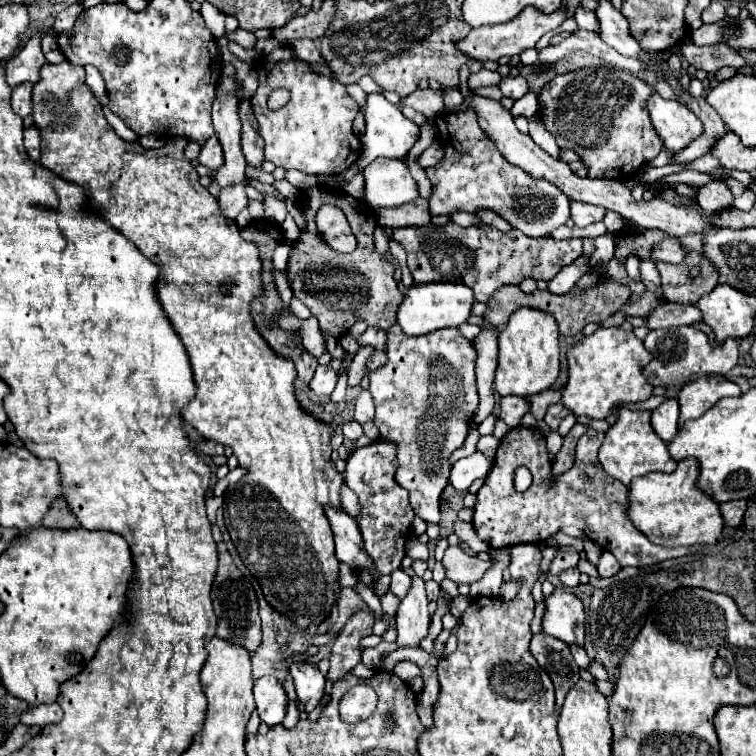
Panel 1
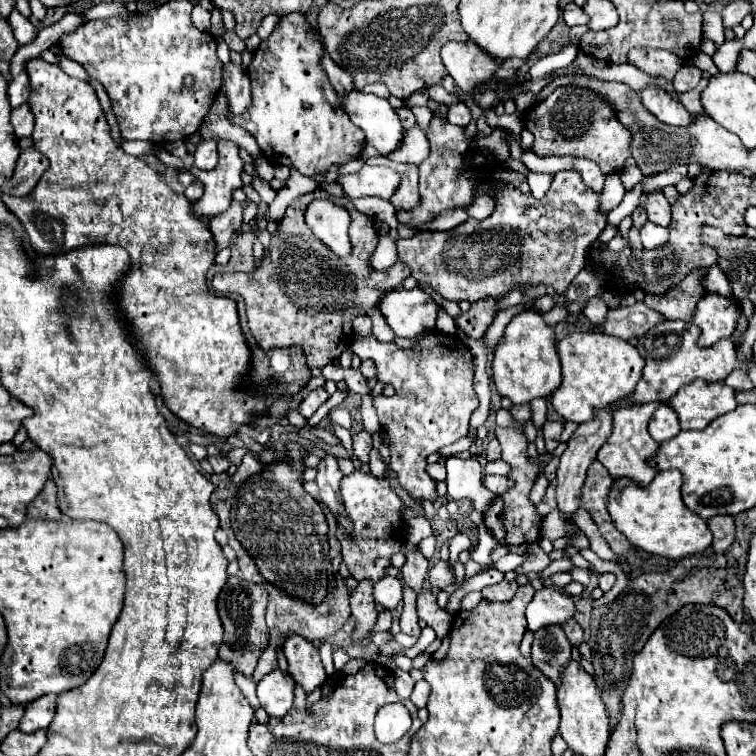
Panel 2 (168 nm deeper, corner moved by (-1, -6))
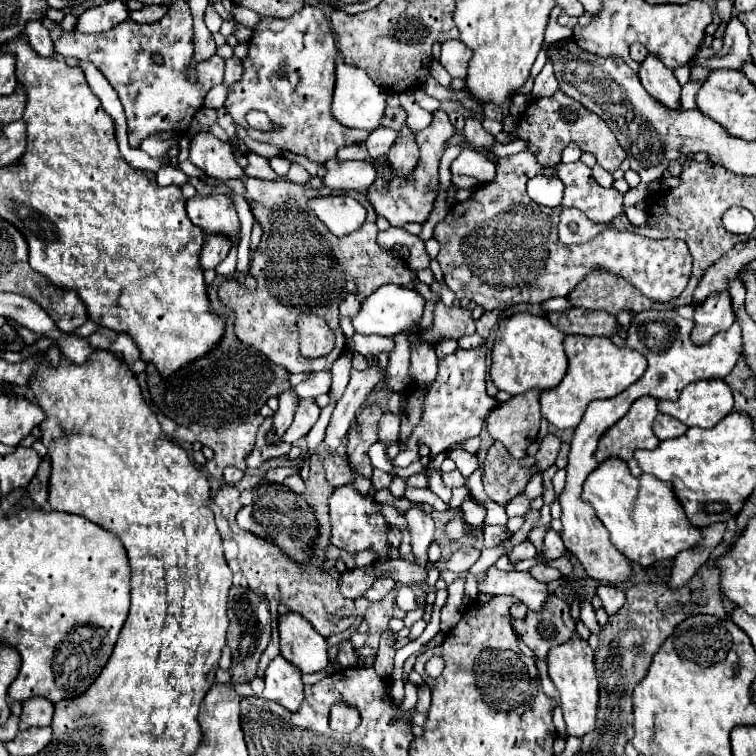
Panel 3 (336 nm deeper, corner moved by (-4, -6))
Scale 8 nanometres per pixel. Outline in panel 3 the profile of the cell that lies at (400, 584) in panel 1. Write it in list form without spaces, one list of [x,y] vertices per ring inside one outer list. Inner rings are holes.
[[[378,578],[378,580],[372,584],[372,588],[366,590],[364,598],[368,598],[370,602],[374,602],[374,600],[382,600],[392,588],[396,588],[396,582],[394,582],[392,578]]]

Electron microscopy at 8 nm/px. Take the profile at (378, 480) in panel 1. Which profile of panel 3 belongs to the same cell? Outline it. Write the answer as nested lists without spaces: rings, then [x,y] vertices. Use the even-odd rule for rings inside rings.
[[[340,486],[332,492],[328,498],[330,508],[330,542],[346,552],[362,552],[372,548],[380,560],[388,556],[388,538],[386,538],[386,520],[384,516],[374,508],[370,496],[362,496],[352,486]]]

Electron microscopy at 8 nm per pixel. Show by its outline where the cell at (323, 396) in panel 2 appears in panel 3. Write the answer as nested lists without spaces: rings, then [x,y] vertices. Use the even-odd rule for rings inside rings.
[[[300,398],[300,406],[296,410],[294,422],[290,424],[290,428],[282,436],[278,436],[274,428],[270,428],[266,432],[266,442],[272,444],[274,440],[282,440],[282,442],[292,444],[292,442],[296,442],[298,438],[302,438],[310,432],[310,428],[316,424],[318,416],[320,416],[320,408],[316,406],[316,402],[312,398]]]

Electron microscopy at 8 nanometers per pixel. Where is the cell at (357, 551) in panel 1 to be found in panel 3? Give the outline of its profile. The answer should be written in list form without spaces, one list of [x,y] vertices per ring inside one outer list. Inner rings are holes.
[[[378,364],[368,366],[362,372],[360,370],[350,372],[350,382],[348,382],[342,398],[336,402],[334,412],[332,412],[332,420],[325,431],[324,442],[329,453],[335,453],[342,444],[342,438],[344,438],[346,430],[352,426],[364,400],[374,390],[374,386],[384,380],[386,380],[386,370],[380,368]]]

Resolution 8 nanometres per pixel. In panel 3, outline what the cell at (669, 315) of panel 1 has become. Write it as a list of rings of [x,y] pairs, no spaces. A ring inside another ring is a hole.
[[[570,308],[566,312],[548,312],[546,318],[564,334],[612,336],[614,332],[618,332],[616,318],[612,318],[612,314],[600,314],[592,310]]]

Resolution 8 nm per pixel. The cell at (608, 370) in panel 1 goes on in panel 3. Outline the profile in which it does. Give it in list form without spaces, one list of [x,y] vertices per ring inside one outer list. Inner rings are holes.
[[[566,336],[564,350],[568,356],[566,376],[558,386],[540,394],[542,418],[546,418],[556,428],[576,428],[592,400],[618,396],[646,370],[646,360],[636,350],[628,346],[616,346],[604,336]]]

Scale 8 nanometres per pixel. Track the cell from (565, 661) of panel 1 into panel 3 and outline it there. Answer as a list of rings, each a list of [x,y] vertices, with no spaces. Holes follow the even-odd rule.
[[[554,594],[548,596],[542,610],[528,610],[528,614],[520,620],[510,618],[510,624],[538,658],[546,658],[552,646],[566,642],[574,634],[576,626],[570,616],[568,602]]]

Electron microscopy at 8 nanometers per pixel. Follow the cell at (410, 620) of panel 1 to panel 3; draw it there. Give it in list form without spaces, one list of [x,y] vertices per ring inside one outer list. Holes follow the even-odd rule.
[[[420,504],[410,506],[404,512],[404,518],[408,522],[408,530],[412,534],[412,552],[416,556],[416,564],[426,566],[428,562],[428,546],[434,538],[434,520],[430,514],[424,512]]]

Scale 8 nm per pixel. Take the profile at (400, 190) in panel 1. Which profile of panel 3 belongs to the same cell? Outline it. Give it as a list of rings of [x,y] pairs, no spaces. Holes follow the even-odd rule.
[[[332,158],[324,162],[326,176],[322,178],[322,184],[326,188],[338,188],[338,190],[368,190],[368,186],[376,180],[376,170],[368,162],[358,160],[338,160]]]

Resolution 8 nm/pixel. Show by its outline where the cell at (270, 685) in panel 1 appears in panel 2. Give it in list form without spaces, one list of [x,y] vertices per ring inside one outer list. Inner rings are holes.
[[[279,668],[269,672],[269,676],[257,684],[257,698],[261,702],[261,708],[271,718],[283,718],[293,706],[293,688],[295,682],[291,676],[283,674]]]

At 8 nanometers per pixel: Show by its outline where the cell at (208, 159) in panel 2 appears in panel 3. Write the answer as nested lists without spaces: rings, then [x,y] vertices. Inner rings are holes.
[[[200,132],[190,142],[188,160],[208,176],[223,180],[242,179],[244,170],[236,164],[228,142],[220,142],[210,132]]]

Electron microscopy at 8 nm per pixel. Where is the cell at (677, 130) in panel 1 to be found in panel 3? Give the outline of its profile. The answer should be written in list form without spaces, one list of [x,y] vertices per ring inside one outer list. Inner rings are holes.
[[[648,54],[640,64],[638,76],[642,78],[642,86],[656,98],[664,102],[668,108],[678,108],[680,104],[680,84],[672,70],[668,70],[656,54]]]

